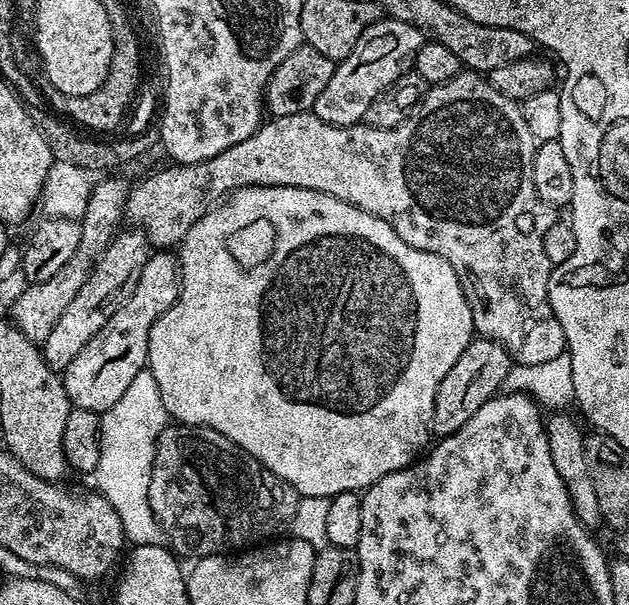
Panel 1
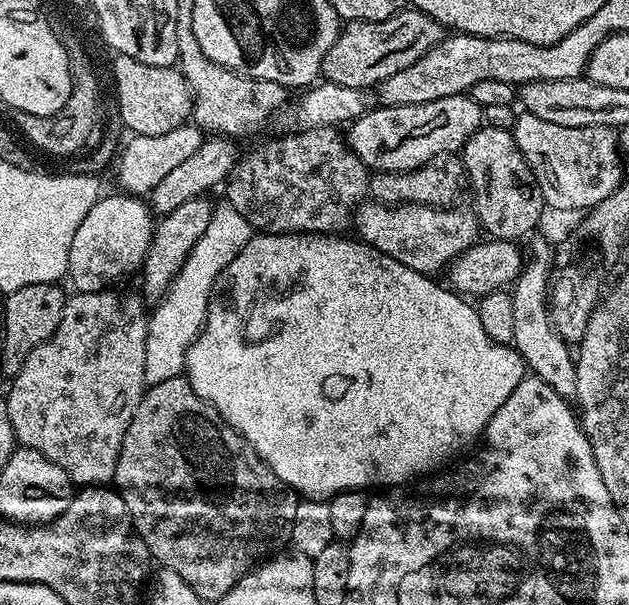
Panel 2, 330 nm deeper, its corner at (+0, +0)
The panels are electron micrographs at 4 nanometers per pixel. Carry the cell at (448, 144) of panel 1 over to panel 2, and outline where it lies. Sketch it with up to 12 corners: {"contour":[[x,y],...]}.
{"contour":[[364,202],[355,235],[423,276],[477,243],[475,211]]}

